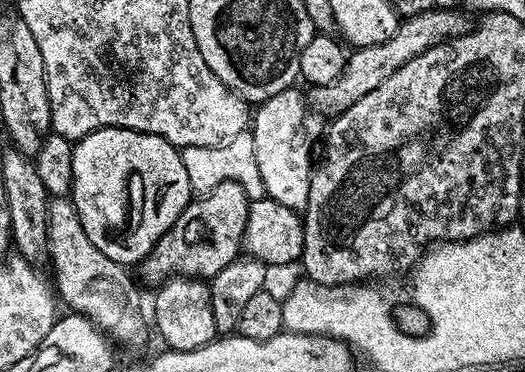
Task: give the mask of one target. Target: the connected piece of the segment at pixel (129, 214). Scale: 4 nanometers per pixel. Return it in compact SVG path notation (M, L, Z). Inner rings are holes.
M99 128L73 143L70 199L90 242L94 242L106 258L114 258L114 262L125 266L136 266L148 257L158 238L174 226L178 214L194 199L194 193L190 178L186 178L186 166L182 166L180 149L166 142L166 138L129 128Z

